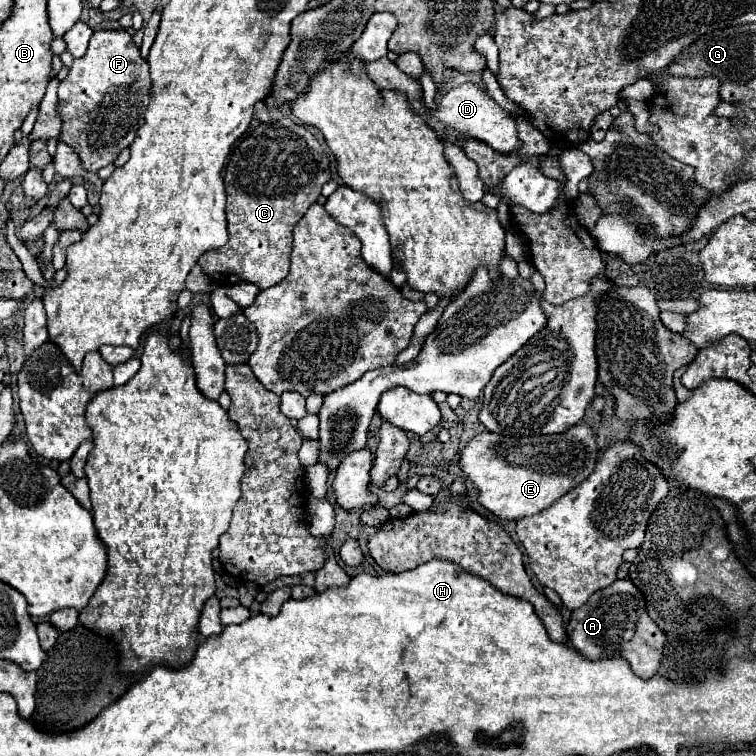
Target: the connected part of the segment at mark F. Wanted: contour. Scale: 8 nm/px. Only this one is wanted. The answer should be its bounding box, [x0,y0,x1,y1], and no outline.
[59,30,149,172]

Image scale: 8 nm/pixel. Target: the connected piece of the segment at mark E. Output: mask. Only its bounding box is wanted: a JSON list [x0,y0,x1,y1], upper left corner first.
[459,424,599,520]

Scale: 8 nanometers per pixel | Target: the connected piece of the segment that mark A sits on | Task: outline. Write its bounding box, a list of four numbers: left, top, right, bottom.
[567,580,665,678]

